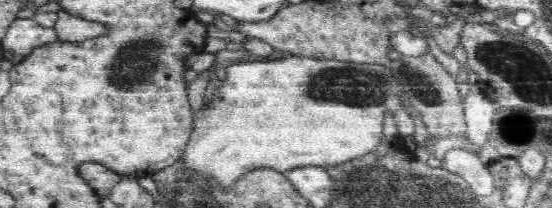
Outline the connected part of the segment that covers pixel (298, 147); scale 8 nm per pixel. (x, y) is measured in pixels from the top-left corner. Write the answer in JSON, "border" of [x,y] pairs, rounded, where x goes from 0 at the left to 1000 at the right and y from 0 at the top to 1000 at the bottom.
{"border":[[[525,264],[487,293],[431,298],[409,332],[409,380],[389,433],[384,486],[350,563],[348,644],[328,755],[333,808],[366,841],[379,885],[380,865],[393,865],[417,904],[460,808],[520,822],[551,798],[609,798],[663,755],[688,692],[699,529],[714,538],[725,644],[750,644],[750,596],[728,529],[726,413],[701,313]]]}

